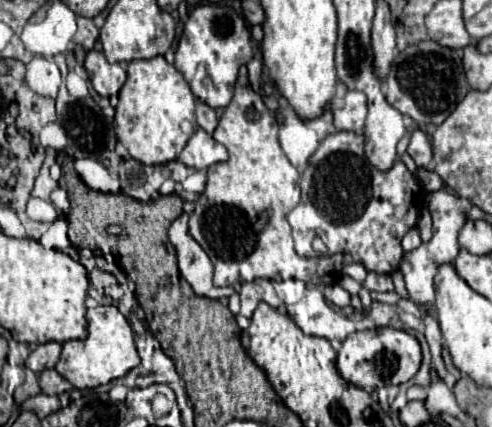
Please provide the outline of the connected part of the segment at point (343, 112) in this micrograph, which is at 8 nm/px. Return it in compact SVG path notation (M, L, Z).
M346 92L344 106L334 108L334 126L336 130L352 130L362 134L366 120L366 96L362 92Z

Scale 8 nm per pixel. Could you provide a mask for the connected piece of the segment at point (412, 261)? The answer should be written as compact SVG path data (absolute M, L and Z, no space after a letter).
M446 190L428 192L424 198L424 204L428 206L428 212L434 222L434 236L430 242L420 244L416 250L406 252L404 260L400 264L400 272L404 274L406 288L410 292L412 302L420 302L424 306L434 306L434 272L438 272L438 264L452 264L458 254L458 232L466 222L466 212L470 208L470 202L464 198L458 198Z

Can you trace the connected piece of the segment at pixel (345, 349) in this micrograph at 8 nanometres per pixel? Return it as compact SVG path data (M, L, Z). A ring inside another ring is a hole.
M376 328L376 330L362 330L362 332L352 332L344 342L342 348L338 350L338 372L340 376L366 390L374 392L376 388L390 386L390 384L402 384L408 382L420 368L422 362L422 352L418 340L404 332L404 330L394 330L394 328Z

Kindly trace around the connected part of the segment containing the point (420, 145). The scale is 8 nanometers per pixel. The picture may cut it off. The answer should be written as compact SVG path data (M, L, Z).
M422 130L412 132L408 154L412 156L412 160L420 168L428 168L432 164L432 146L430 146L430 142L428 142L428 138L426 138L426 134Z

